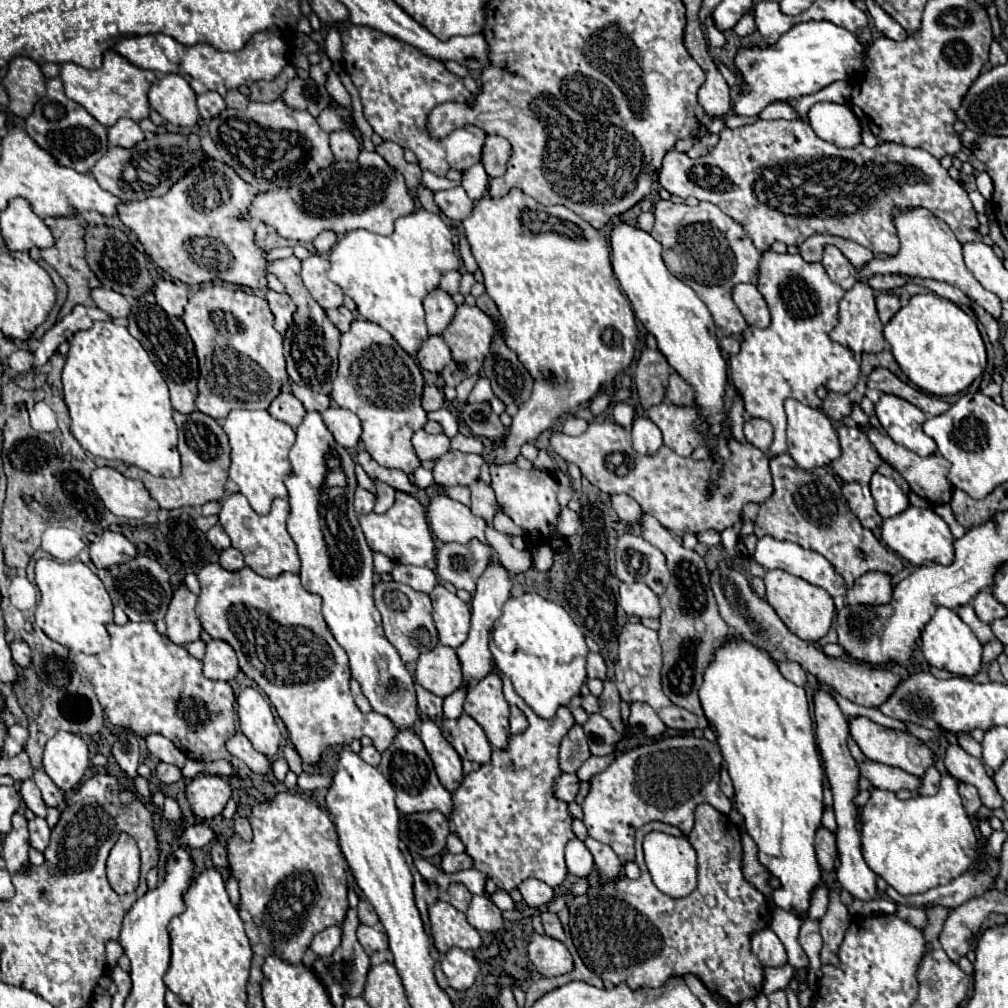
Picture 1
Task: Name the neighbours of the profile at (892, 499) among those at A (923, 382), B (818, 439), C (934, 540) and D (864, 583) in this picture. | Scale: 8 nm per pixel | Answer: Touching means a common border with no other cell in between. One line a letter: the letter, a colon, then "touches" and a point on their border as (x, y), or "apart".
A: apart
B: apart
C: touches (897, 513)
D: apart

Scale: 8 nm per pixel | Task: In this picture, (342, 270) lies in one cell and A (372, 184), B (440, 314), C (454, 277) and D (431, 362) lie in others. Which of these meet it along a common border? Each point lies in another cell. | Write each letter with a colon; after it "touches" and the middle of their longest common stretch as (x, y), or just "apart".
A: touches (377, 233)
B: touches (424, 310)
C: touches (446, 272)
D: touches (421, 345)

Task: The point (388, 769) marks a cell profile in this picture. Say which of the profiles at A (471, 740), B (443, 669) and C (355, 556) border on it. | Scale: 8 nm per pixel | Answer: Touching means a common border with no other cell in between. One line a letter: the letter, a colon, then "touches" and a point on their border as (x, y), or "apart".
A: apart
B: apart
C: touches (406, 728)

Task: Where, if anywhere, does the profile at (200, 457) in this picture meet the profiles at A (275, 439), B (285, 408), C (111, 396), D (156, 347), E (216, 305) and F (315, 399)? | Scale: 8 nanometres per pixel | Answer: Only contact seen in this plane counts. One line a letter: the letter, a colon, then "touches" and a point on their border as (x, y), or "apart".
A: touches (229, 448)
B: apart
C: touches (158, 475)
D: touches (184, 413)
E: touches (207, 415)
F: apart

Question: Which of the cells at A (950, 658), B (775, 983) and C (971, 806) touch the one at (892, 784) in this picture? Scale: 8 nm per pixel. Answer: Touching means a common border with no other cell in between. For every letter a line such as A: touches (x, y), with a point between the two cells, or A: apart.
A: apart
B: apart
C: apart

